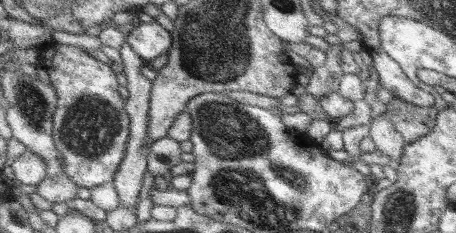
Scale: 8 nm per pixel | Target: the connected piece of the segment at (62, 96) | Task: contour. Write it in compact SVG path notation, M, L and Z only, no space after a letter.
M51 41L40 47L40 51L41 65L56 91L52 139L58 157L65 163L65 175L78 188L89 190L112 182L129 140L129 115L119 94L115 72L76 46Z

